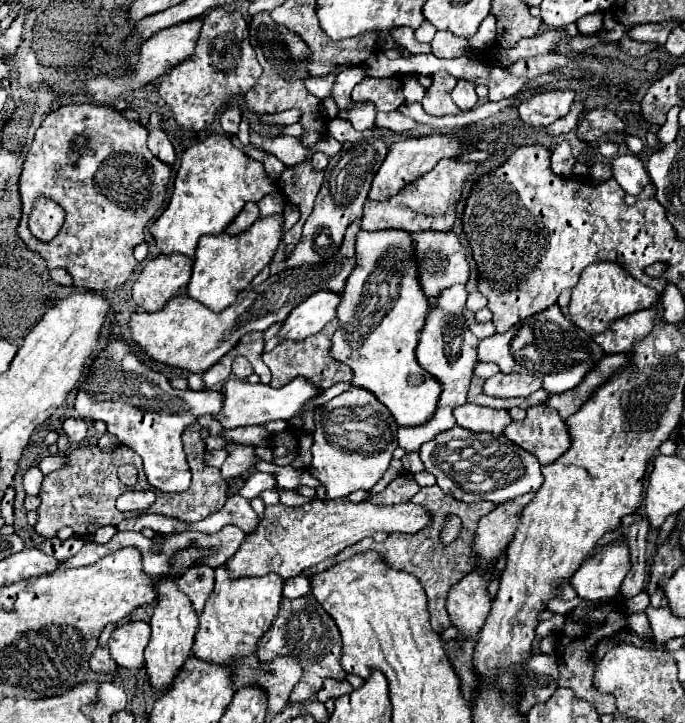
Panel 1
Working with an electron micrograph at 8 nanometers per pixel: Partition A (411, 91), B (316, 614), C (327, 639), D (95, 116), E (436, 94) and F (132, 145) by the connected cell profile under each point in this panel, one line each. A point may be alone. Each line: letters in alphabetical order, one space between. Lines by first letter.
A
B C
D F
E

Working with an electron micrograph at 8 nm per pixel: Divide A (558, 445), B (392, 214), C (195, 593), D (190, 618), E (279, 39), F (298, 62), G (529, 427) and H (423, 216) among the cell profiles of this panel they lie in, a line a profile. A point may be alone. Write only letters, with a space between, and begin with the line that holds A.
A G
B H
C
D
E F

